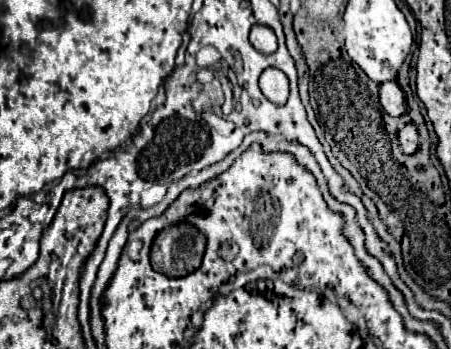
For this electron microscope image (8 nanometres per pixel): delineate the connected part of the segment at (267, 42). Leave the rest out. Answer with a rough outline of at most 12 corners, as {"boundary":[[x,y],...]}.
{"boundary":[[253,26],[249,40],[261,54],[277,50],[271,28]]}

